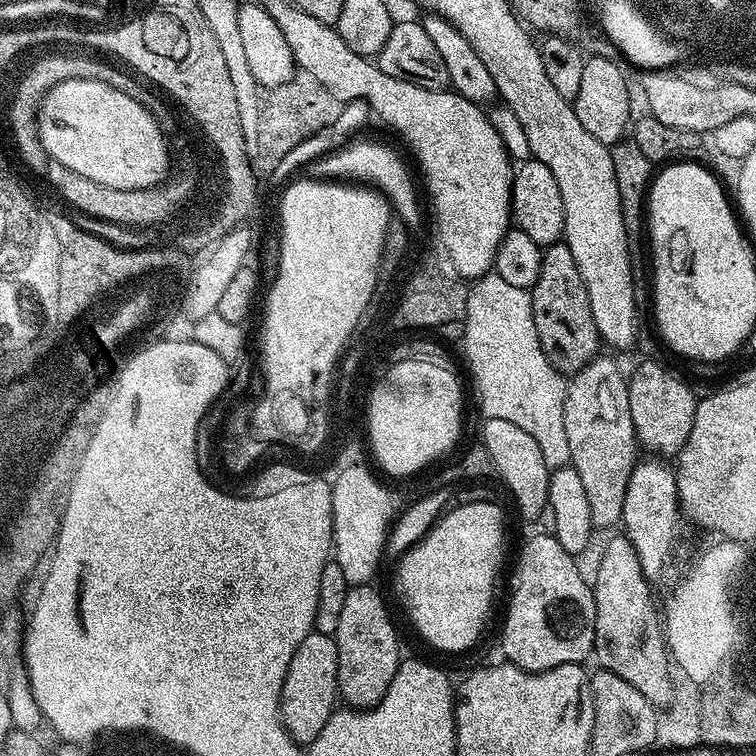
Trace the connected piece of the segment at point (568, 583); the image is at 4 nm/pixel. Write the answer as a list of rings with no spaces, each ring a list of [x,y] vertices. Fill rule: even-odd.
[[[551,534],[539,535],[530,537],[520,548],[520,557],[516,560],[516,577],[512,580],[512,597],[508,600],[508,613],[504,616],[504,633],[500,636],[500,644],[504,647],[503,659],[527,672],[545,672],[567,664],[583,665],[584,659],[587,656],[589,659],[593,655],[596,646],[596,599],[591,587],[582,582],[581,575],[578,574],[575,565],[575,558],[566,550],[562,550],[562,542],[558,542]]]

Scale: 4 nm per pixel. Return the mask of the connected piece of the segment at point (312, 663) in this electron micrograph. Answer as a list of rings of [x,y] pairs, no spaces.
[[[315,630],[294,650],[294,658],[290,658],[290,670],[286,670],[286,682],[282,682],[280,695],[280,718],[284,728],[292,735],[293,740],[301,746],[311,745],[318,734],[322,734],[322,726],[332,717],[338,704],[338,646],[335,636],[327,636]]]

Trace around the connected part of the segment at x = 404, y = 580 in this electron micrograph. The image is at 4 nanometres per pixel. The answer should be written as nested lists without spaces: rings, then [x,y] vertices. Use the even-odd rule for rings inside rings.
[[[490,502],[449,507],[423,537],[399,557],[400,588],[408,599],[408,616],[417,634],[440,652],[464,652],[474,647],[476,639],[484,632],[484,623],[492,608],[492,595],[496,592],[500,559],[504,556],[504,512],[500,507],[499,503]]]

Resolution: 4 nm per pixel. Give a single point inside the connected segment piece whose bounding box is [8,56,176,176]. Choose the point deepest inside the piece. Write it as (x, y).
(51, 70)

